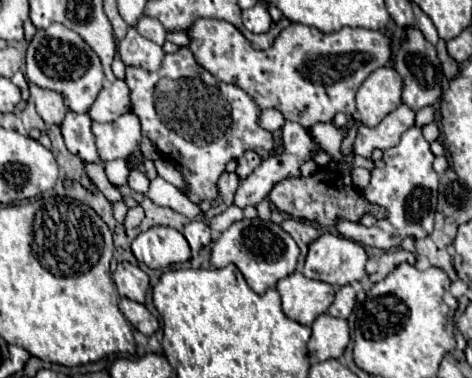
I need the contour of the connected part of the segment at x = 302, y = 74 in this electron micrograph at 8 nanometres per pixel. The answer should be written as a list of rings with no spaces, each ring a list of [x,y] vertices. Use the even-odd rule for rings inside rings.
[[[198,18],[186,30],[186,34],[190,38],[188,48],[192,50],[196,62],[202,68],[206,68],[212,76],[216,76],[220,82],[240,86],[256,102],[260,110],[276,108],[278,112],[282,112],[286,120],[298,122],[304,128],[310,128],[312,124],[318,124],[318,122],[332,122],[336,112],[354,116],[356,114],[354,96],[360,84],[370,76],[370,72],[386,66],[390,60],[390,40],[382,32],[368,30],[368,28],[346,26],[338,32],[326,34],[304,24],[290,24],[284,32],[280,32],[272,48],[268,50],[256,50],[234,24],[228,24],[226,20],[216,20],[216,18]]]

